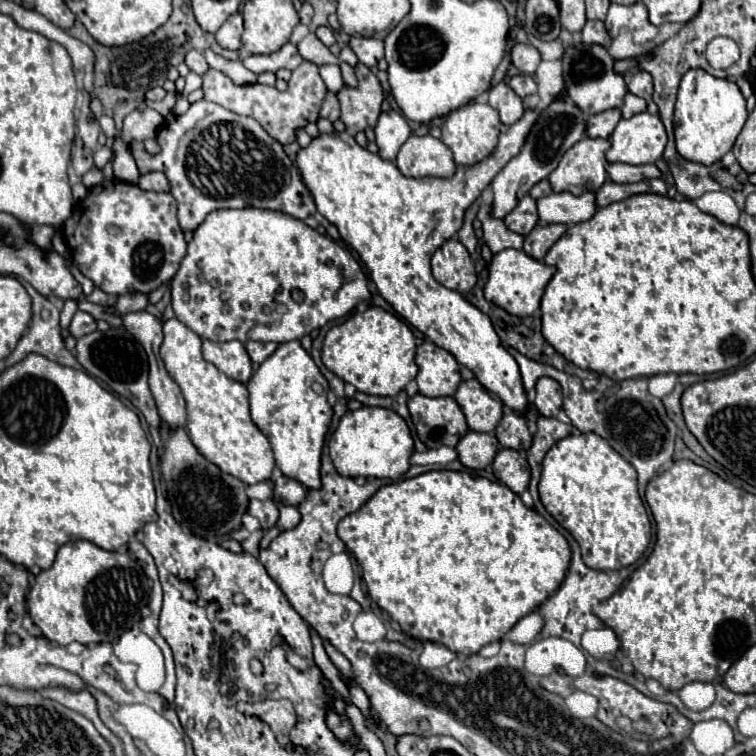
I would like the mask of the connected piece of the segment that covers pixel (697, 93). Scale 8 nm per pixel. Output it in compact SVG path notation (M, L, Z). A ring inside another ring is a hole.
M689 69L683 75L673 119L677 151L683 159L703 165L717 163L727 151L731 151L745 121L747 121L745 97L741 95L739 87L733 81L717 79L703 69Z

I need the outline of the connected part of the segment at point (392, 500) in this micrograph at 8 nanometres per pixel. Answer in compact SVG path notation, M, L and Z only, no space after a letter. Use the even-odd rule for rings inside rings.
M427 471L423 475L417 475L413 479L403 479L397 483L383 485L355 515L347 515L341 519L337 527L337 535L341 541L347 545L347 549L355 555L363 569L363 579L367 583L367 593L369 597L391 615L393 621L399 623L403 633L409 637L415 637L419 641L437 641L449 647L453 653L463 653L463 655L473 655L479 653L481 647L493 641L501 641L507 631L525 615L535 611L565 579L569 561L571 561L571 549L567 539L551 525L547 523L539 513L533 509L525 507L521 497L513 493L507 485L503 483L493 483L485 477L475 477L471 473L459 473L459 471Z

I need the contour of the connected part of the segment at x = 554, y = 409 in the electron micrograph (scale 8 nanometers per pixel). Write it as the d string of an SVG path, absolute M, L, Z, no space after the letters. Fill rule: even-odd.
M541 377L535 385L535 407L543 417L557 417L561 409L561 385L551 377Z

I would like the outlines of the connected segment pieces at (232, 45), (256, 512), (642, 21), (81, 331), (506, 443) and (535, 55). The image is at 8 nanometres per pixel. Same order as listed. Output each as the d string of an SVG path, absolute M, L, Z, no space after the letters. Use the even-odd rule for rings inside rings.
M240 12L234 13L223 23L223 27L217 31L217 43L225 49L241 49L241 36L244 31L243 17Z
M253 499L249 505L249 513L259 519L263 529L271 529L279 519L279 509L277 509L277 503L273 499L267 499L267 501Z
M637 1L635 5L629 5L629 7L611 3L611 7L607 11L605 27L607 27L611 39L615 39L621 29L631 31L635 43L647 43L659 33L659 29L649 21L647 7L641 1Z
M77 311L75 317L73 317L73 321L71 321L71 327L69 327L69 331L71 331L71 335L73 335L75 339L79 339L79 337L83 337L83 335L89 335L89 333L93 333L95 329L97 329L95 319L93 319L89 313L85 313L85 311Z
M507 413L499 421L495 435L501 443L501 447L509 447L515 451L529 451L531 447L531 433L527 429L525 417L517 413Z
M515 43L513 51L511 51L511 61L513 61L513 65L515 65L521 73L533 75L535 69L537 69L537 65L541 63L541 55L539 55L539 51L537 51L533 45Z

